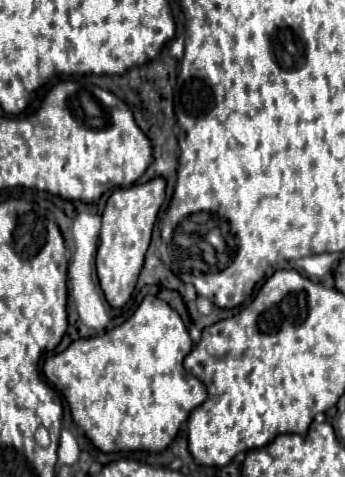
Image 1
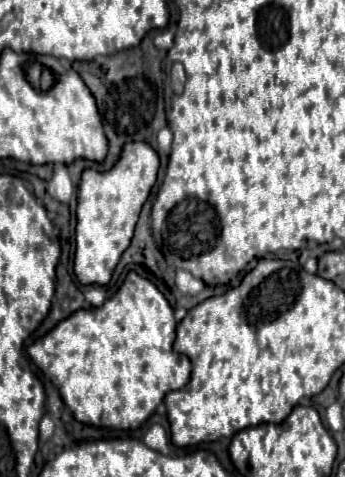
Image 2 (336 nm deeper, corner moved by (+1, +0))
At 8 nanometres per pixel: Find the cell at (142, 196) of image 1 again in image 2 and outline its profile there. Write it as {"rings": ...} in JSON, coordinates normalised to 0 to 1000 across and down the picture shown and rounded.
{"rings":[[[362,302],[351,335],[316,361],[246,356],[229,386],[229,432],[223,432],[223,482],[217,482],[217,549],[212,566],[235,595],[316,595],[333,558],[345,553],[357,528],[374,520],[403,444],[432,415],[432,403],[455,377],[461,327],[455,319],[414,302]]]}

